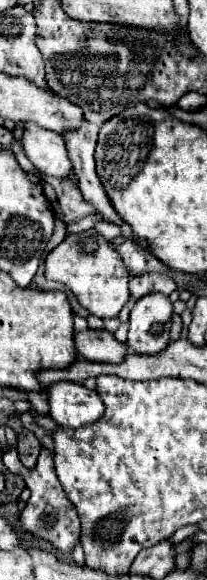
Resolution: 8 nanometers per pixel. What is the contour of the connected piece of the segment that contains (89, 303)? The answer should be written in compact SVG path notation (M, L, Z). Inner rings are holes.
M94 230L80 232L78 240L64 240L60 242L44 260L46 264L46 278L56 280L68 286L74 296L78 298L80 306L84 306L90 314L98 318L114 318L122 310L122 306L130 300L128 280L130 272L124 266L120 254L108 244L108 240Z

